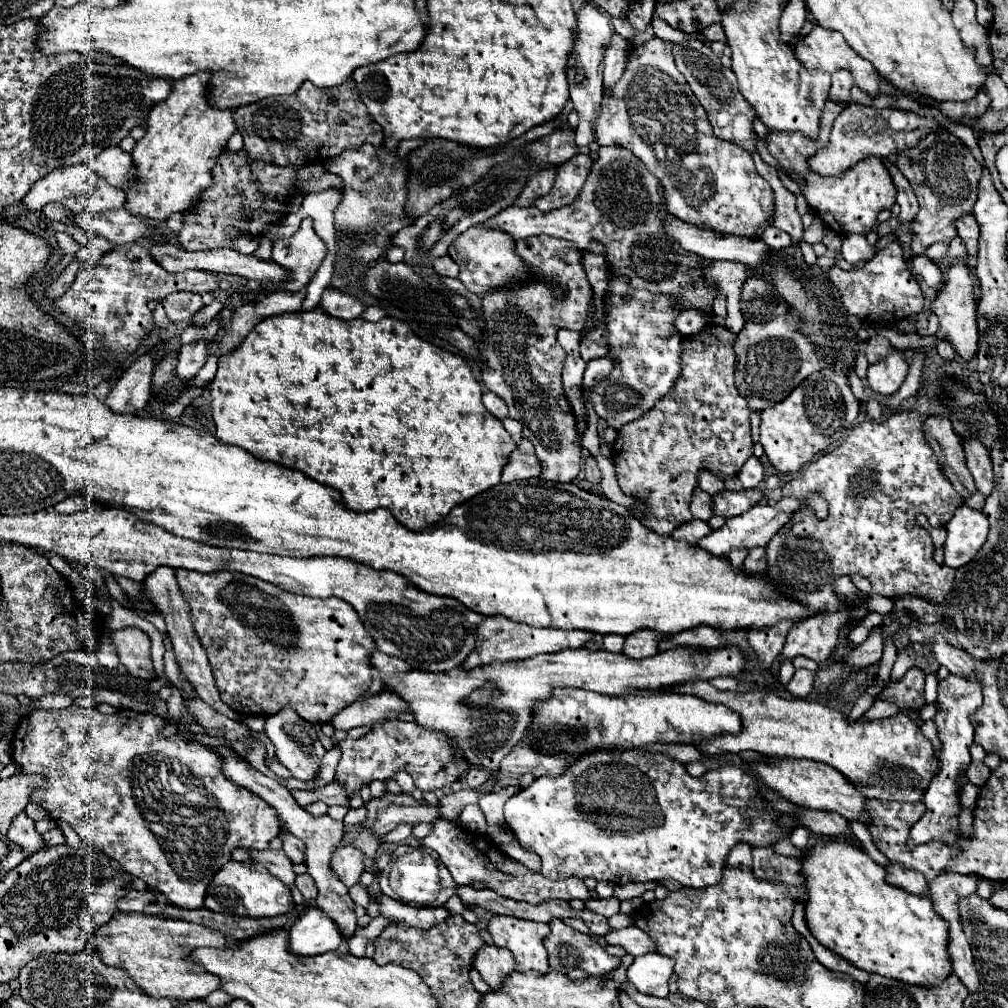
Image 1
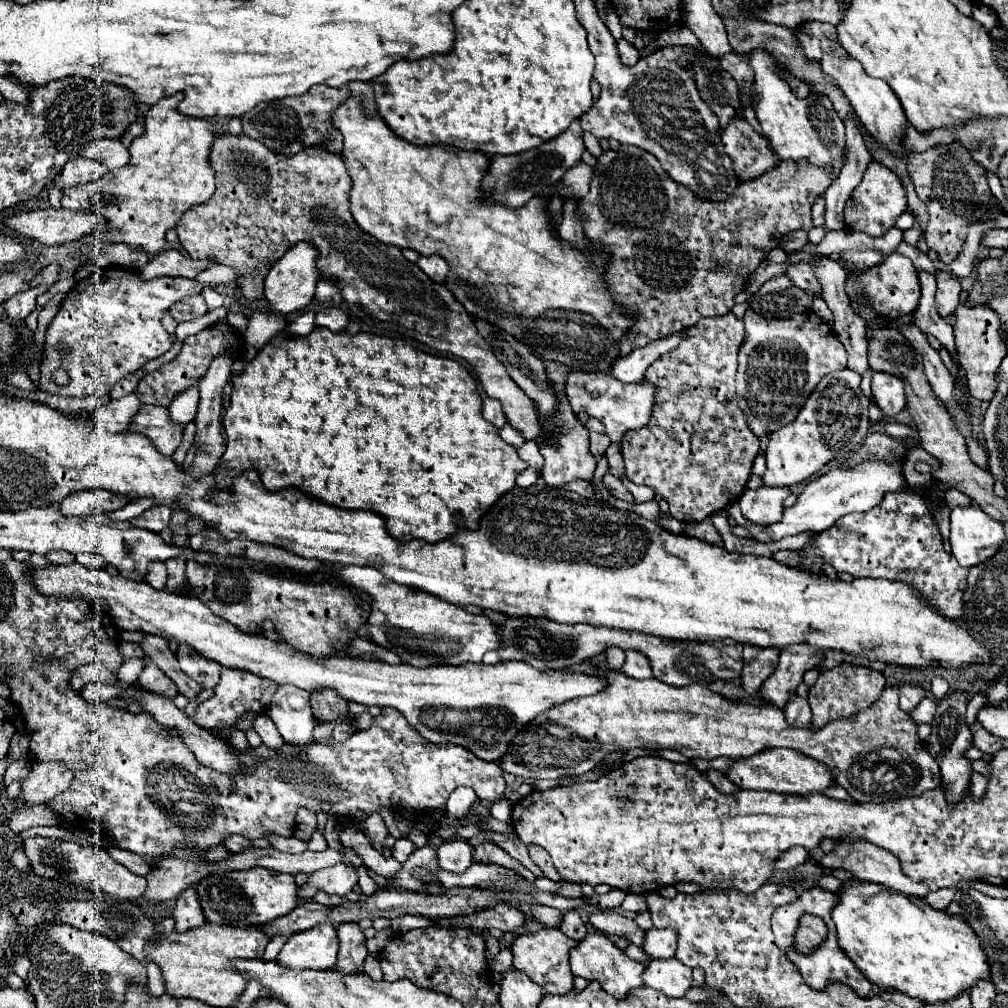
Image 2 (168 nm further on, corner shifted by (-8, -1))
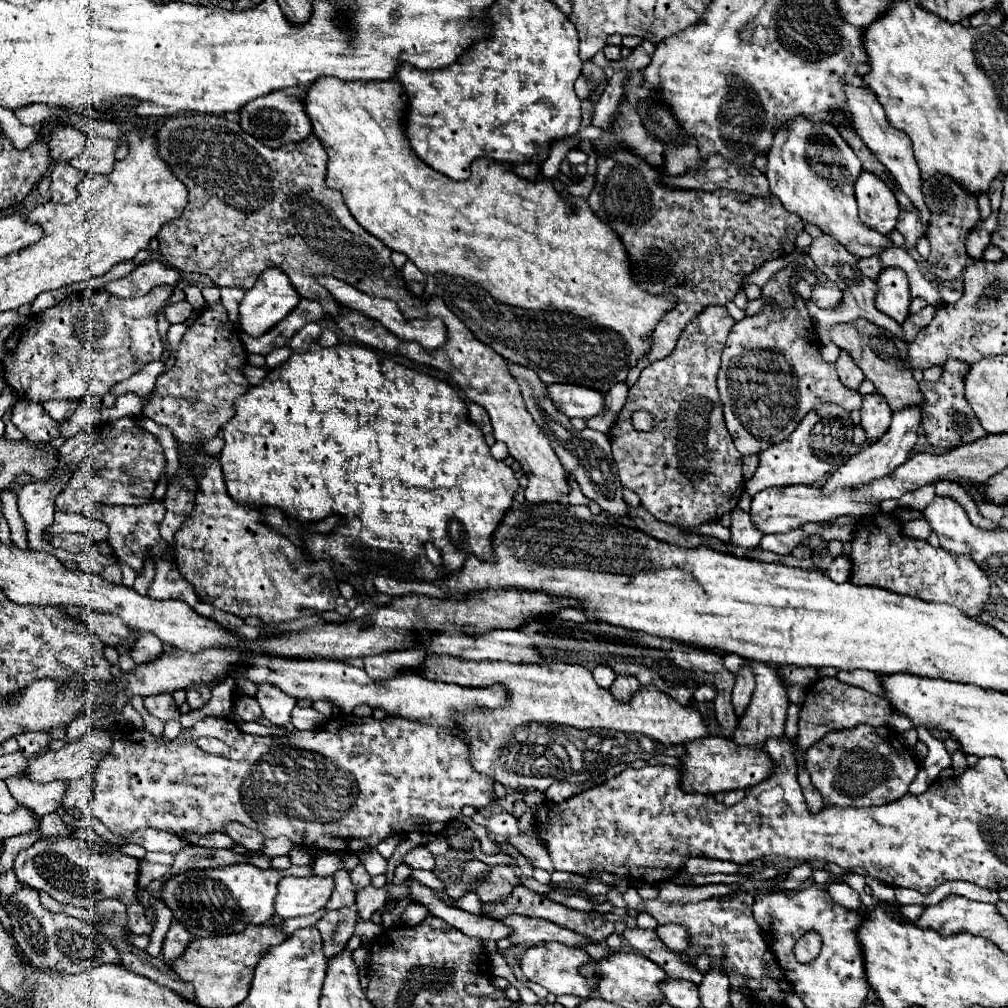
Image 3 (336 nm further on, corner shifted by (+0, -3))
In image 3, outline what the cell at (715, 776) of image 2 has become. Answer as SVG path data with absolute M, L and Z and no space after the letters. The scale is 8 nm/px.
M735 790L735 792L721 792L721 794L715 794L715 800L717 802L723 802L727 806L733 806L737 802L741 802L745 798L747 790Z

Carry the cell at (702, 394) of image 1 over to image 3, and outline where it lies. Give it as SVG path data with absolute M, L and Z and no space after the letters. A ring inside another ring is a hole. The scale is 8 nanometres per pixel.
M717 304L707 306L697 318L693 318L691 324L683 328L675 350L667 358L651 362L649 366L643 368L639 382L629 388L627 404L621 412L621 418L617 418L617 424L609 432L621 484L633 490L641 498L641 506L661 522L685 528L715 522L723 514L733 512L737 508L737 502L745 490L745 478L741 474L743 456L737 452L733 438L725 428L723 406L717 392L717 372L721 364L721 352L725 348L727 334L731 332L733 324L735 320L729 316L727 308ZM641 408L649 410L655 416L657 426L653 432L637 432L633 428L631 414Z

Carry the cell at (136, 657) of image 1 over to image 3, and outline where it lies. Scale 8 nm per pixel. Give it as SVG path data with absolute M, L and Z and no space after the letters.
M171 694L147 696L147 698L145 698L145 710L147 710L151 716L155 716L155 718L159 718L159 720L163 720L163 722L179 720L179 716L181 716L181 712L179 712L179 708L175 706Z

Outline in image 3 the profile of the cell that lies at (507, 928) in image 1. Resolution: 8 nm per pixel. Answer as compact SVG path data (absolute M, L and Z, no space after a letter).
M549 942L549 944L541 944L541 946L533 946L533 948L525 950L521 956L521 970L531 982L545 986L555 996L571 994L571 996L579 996L581 1000L587 1000L597 990L597 984L599 984L597 976L589 980L581 974L583 964L591 964L591 962L593 962L593 958L583 948L571 948L565 944Z

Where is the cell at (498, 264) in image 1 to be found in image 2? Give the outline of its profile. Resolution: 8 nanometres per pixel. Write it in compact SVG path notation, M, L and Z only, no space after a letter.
M349 98L343 106L339 106L333 114L333 124L341 130L343 134L343 152L341 158L345 162L345 168L349 172L349 176L353 178L353 188L351 188L351 196L349 196L349 210L357 222L357 226L367 232L369 236L375 236L379 242L383 244L393 244L397 248L413 248L419 254L439 254L445 258L445 262L449 264L449 278L445 280L445 286L449 286L449 290L457 296L457 300L467 308L467 312L479 316L479 318L489 318L495 326L499 326L501 330L507 330L511 336L515 336L519 342L525 342L527 346L533 348L533 352L545 360L559 360L565 362L569 366L573 366L575 370L585 370L585 372L609 372L609 366L613 364L613 358L619 358L619 338L625 334L625 330L629 328L629 316L623 314L621 310L617 310L617 306L613 306L613 300L605 294L605 284L601 284L601 262L597 262L597 254L591 254L591 258L583 256L577 246L563 242L559 238L553 236L551 224L545 216L545 204L541 198L533 198L527 206L511 210L505 206L487 206L481 204L481 194L479 194L479 184L481 178L489 166L489 158L481 152L447 152L441 146L415 146L409 144L407 140L393 136L391 130L385 126L385 122L375 116L375 118L365 118L361 106L359 106L359 98Z

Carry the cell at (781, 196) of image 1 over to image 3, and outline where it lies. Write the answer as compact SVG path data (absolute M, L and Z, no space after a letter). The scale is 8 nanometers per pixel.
M841 352L837 364L837 374L839 374L839 380L843 382L845 388L849 390L857 390L861 386L861 382L865 380L863 372L857 368L857 364L853 364L853 360L849 360L849 356L845 356L845 352Z

